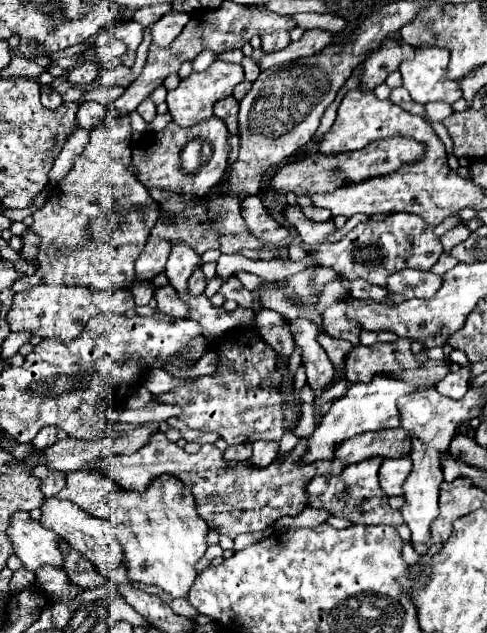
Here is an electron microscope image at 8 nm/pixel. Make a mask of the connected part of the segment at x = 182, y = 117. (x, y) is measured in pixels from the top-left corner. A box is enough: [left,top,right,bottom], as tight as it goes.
[167,61,243,127]

